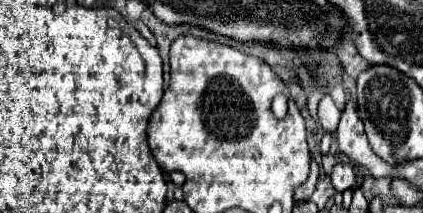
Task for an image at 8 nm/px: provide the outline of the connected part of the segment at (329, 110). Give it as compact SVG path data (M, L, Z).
M323 95L317 115L319 115L319 123L321 123L323 131L325 133L335 133L339 117L341 117L341 111L335 107L335 103L333 103L333 99L329 95Z

